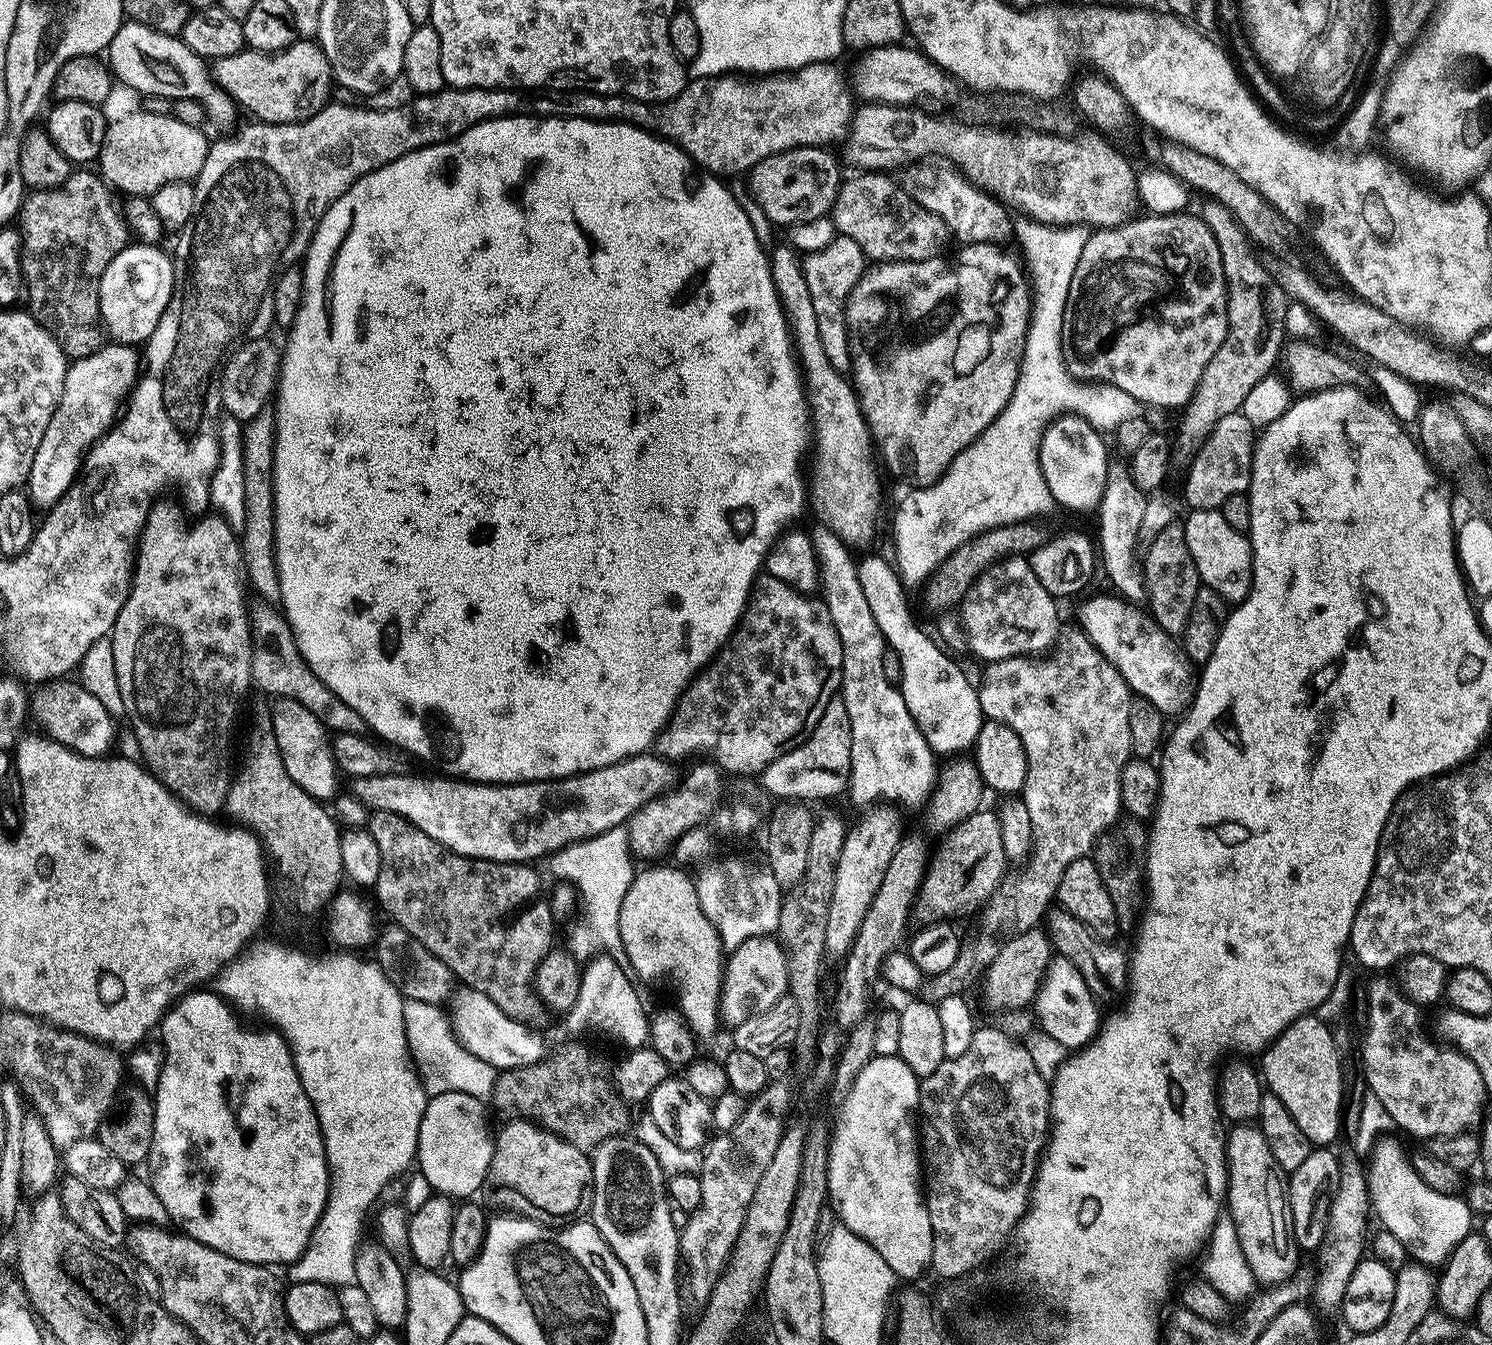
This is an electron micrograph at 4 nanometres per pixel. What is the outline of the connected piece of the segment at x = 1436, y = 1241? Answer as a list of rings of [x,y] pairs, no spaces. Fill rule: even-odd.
[[[1384,1136],[1372,1148],[1372,1157],[1366,1160],[1366,1171],[1368,1179],[1368,1192],[1371,1200],[1371,1211],[1380,1219],[1379,1227],[1383,1231],[1394,1234],[1396,1239],[1400,1239],[1404,1244],[1407,1255],[1412,1256],[1413,1261],[1424,1266],[1443,1265],[1453,1250],[1466,1238],[1468,1233],[1473,1231],[1474,1213],[1468,1207],[1468,1201],[1463,1195],[1448,1195],[1439,1193],[1438,1190],[1431,1189],[1423,1181],[1423,1178],[1416,1172],[1413,1164],[1413,1157],[1404,1153],[1404,1148],[1392,1136]]]

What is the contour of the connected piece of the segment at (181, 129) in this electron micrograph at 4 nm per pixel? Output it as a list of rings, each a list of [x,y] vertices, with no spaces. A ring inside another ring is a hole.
[[[137,110],[121,120],[113,119],[98,157],[99,175],[122,194],[142,192],[146,197],[170,182],[195,181],[210,147],[210,140],[200,132],[199,127],[180,122],[171,114],[163,116]]]

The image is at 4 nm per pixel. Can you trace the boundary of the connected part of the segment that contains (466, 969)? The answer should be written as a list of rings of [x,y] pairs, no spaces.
[[[372,812],[366,825],[371,832],[374,842],[378,842],[378,854],[382,854],[382,870],[378,870],[378,882],[374,885],[374,893],[380,899],[380,904],[389,912],[391,923],[398,924],[405,929],[411,936],[411,939],[418,945],[424,944],[423,951],[429,956],[435,956],[445,963],[452,971],[453,977],[465,980],[475,991],[481,992],[495,1002],[502,1011],[510,1017],[522,1017],[523,1023],[532,1026],[535,1020],[539,1018],[540,1012],[536,1009],[538,1005],[538,996],[534,991],[534,981],[536,979],[536,967],[546,958],[548,952],[553,951],[552,928],[554,928],[554,918],[532,918],[532,906],[528,906],[528,900],[532,896],[532,886],[542,886],[542,876],[535,872],[533,865],[528,862],[513,862],[507,864],[498,860],[479,860],[474,856],[459,856],[456,852],[449,852],[442,847],[439,841],[430,838],[406,817],[399,816],[393,812]]]

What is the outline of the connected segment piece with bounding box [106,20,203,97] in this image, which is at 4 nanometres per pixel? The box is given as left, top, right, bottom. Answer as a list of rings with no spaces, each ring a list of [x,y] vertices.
[[[125,21],[121,24],[118,33],[106,47],[106,60],[109,69],[115,76],[115,79],[127,84],[128,87],[142,93],[142,96],[160,96],[162,90],[188,90],[182,78],[180,70],[176,64],[182,64],[182,54],[188,54],[188,58],[194,55],[196,60],[203,57],[197,52],[190,50],[183,42],[181,37],[164,35],[161,32],[150,30],[149,27],[142,26],[141,23]]]

